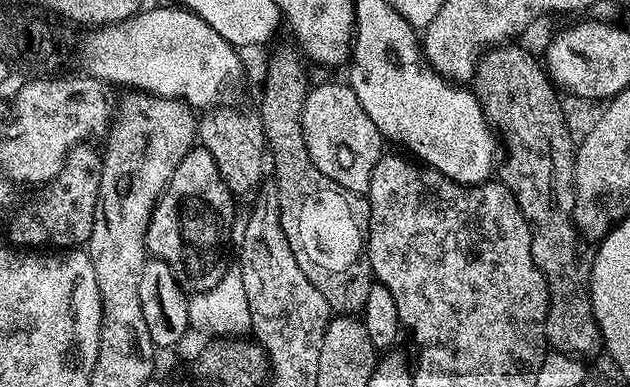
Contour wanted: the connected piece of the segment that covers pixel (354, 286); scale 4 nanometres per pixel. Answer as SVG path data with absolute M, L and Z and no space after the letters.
M283 45L271 58L267 61L267 74L263 77L263 98L259 101L258 116L263 123L263 134L267 140L267 148L269 150L269 161L273 166L275 164L275 177L273 183L277 187L277 199L279 200L279 214L281 215L281 227L285 231L285 239L289 239L289 247L293 251L293 255L297 259L297 263L301 267L301 271L305 271L305 279L309 279L309 283L313 283L313 287L317 287L317 291L321 291L321 295L325 295L325 299L329 303L329 307L339 315L355 315L365 307L365 299L369 299L369 291L373 284L373 276L370 267L370 261L367 258L367 238L365 234L368 231L368 221L370 219L370 203L368 198L361 193L354 193L345 187L341 187L341 183L333 183L333 179L329 179L329 175L325 175L317 167L317 163L313 163L313 159L309 159L309 151L305 147L305 135L303 134L303 124L301 123L301 115L305 107L305 99L307 98L307 90L309 82L307 82L307 69L304 58L301 56L300 50L293 47Z

